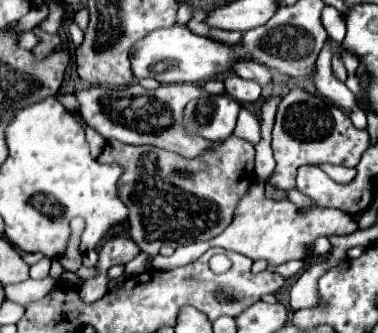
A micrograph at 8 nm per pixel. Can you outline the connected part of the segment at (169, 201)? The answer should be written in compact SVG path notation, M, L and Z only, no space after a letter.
M235 135L223 141L217 149L211 149L193 159L167 151L167 149L153 147L153 145L127 145L119 141L107 141L97 161L123 165L123 177L119 177L119 199L129 209L129 215L127 215L129 233L131 233L131 239L139 245L139 249L151 255L157 255L161 245L181 247L193 241L207 241L217 237L231 223L233 209L239 197L255 181L255 173L253 173L255 147Z

